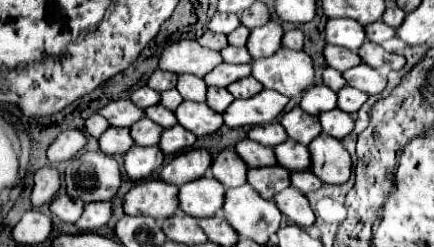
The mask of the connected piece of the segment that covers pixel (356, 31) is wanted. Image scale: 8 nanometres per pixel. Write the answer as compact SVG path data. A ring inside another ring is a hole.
M337 18L329 20L325 28L325 40L335 46L343 46L347 50L359 50L367 40L365 26L351 18Z

